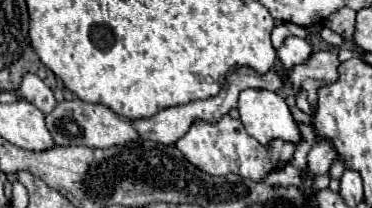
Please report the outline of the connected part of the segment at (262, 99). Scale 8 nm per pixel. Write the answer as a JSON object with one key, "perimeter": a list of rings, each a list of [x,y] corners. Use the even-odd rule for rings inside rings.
{"perimeter":[[[247,88],[239,94],[239,114],[245,130],[261,144],[273,138],[297,142],[301,138],[287,102],[271,90]]]}

